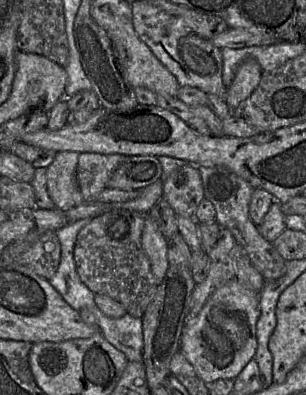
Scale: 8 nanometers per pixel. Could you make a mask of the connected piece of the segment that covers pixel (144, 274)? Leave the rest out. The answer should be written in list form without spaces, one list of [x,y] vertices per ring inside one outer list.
[[[117,210],[107,212],[93,218],[80,230],[74,246],[74,261],[81,281],[94,294],[111,297],[125,307],[126,314],[138,318],[143,317],[159,286],[155,282],[149,259],[141,245],[144,226],[145,215],[137,211]]]

